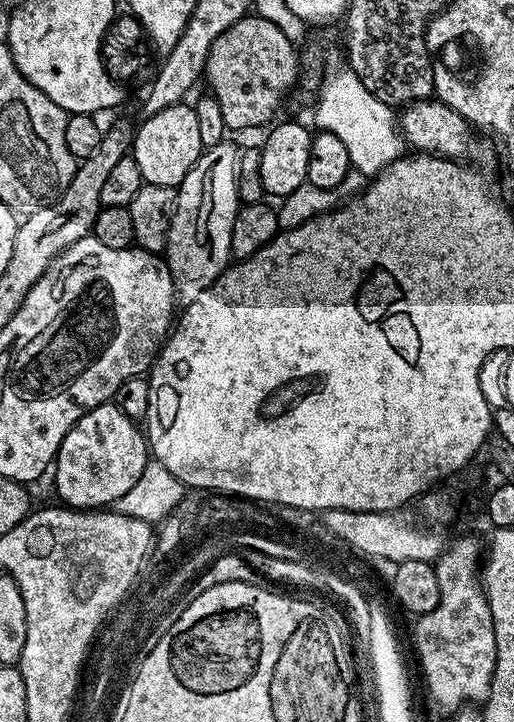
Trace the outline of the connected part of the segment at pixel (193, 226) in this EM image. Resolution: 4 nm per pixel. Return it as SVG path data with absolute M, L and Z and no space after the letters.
M231 142L204 149L176 193L176 212L168 231L166 259L176 283L176 295L181 301L198 298L202 290L209 288L224 273L232 260L230 230L234 230L236 209L241 205L236 193L237 159L238 148Z

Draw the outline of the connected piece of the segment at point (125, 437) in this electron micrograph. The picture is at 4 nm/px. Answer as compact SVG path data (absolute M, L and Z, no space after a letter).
M109 402L98 406L94 410L90 410L72 429L70 434L66 434L66 438L62 442L62 446L58 450L54 461L54 473L56 472L56 492L61 496L63 503L67 507L75 510L104 510L109 506L115 505L118 498L122 498L122 494L126 494L126 490L130 490L130 486L134 486L134 482L138 482L138 478L142 478L142 470L148 465L150 459L150 449L145 433L142 431L141 425L135 420L131 420L124 411L114 402Z

